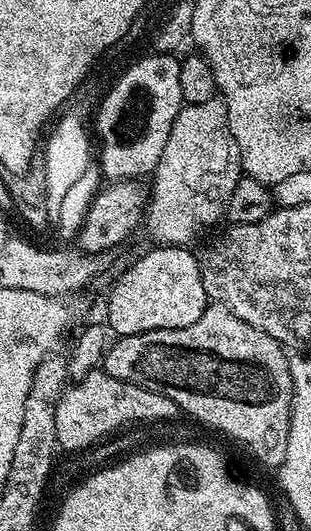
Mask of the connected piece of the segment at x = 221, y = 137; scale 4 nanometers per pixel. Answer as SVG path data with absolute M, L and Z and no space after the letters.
M215 95L207 99L207 103L182 104L175 123L171 123L171 131L167 135L167 147L163 147L163 155L151 174L153 189L151 185L151 196L144 210L143 231L145 229L146 235L155 240L153 242L158 246L192 246L194 244L192 241L200 233L207 232L217 220L225 217L225 207L242 176L239 147L229 130L224 99Z

